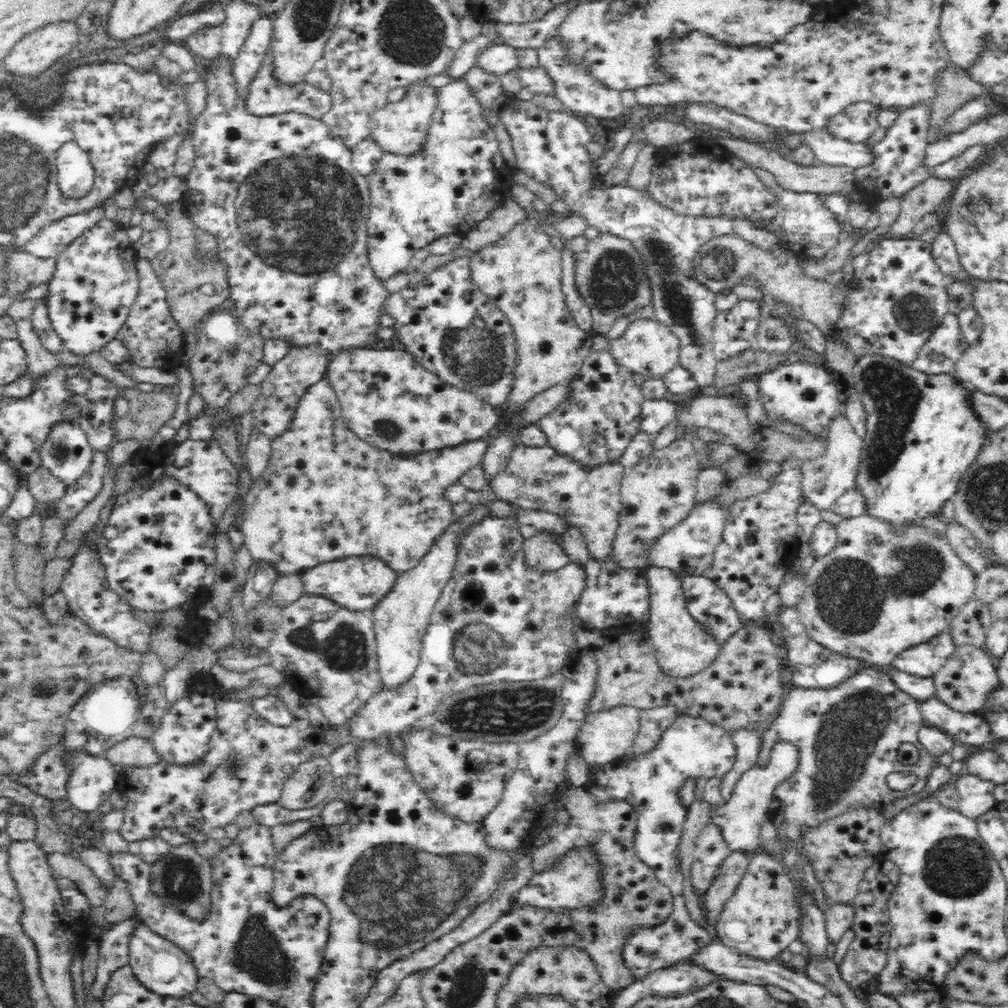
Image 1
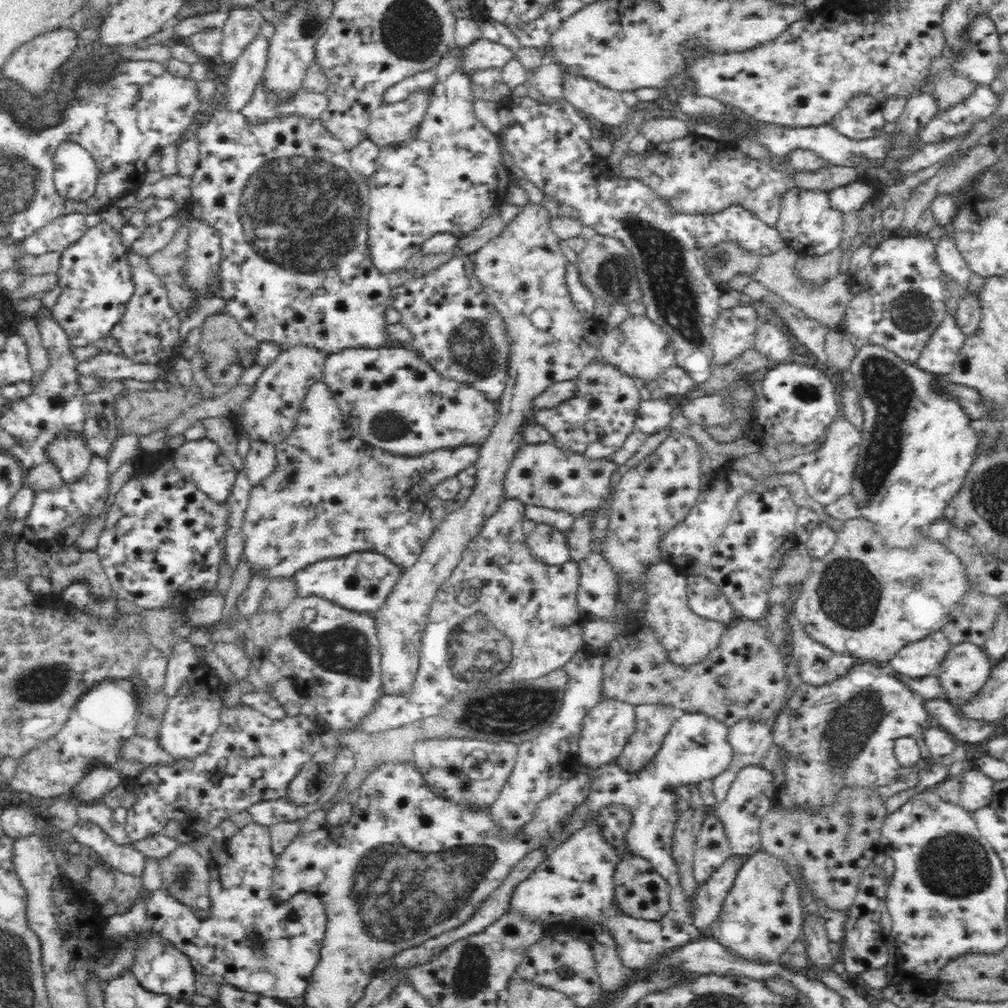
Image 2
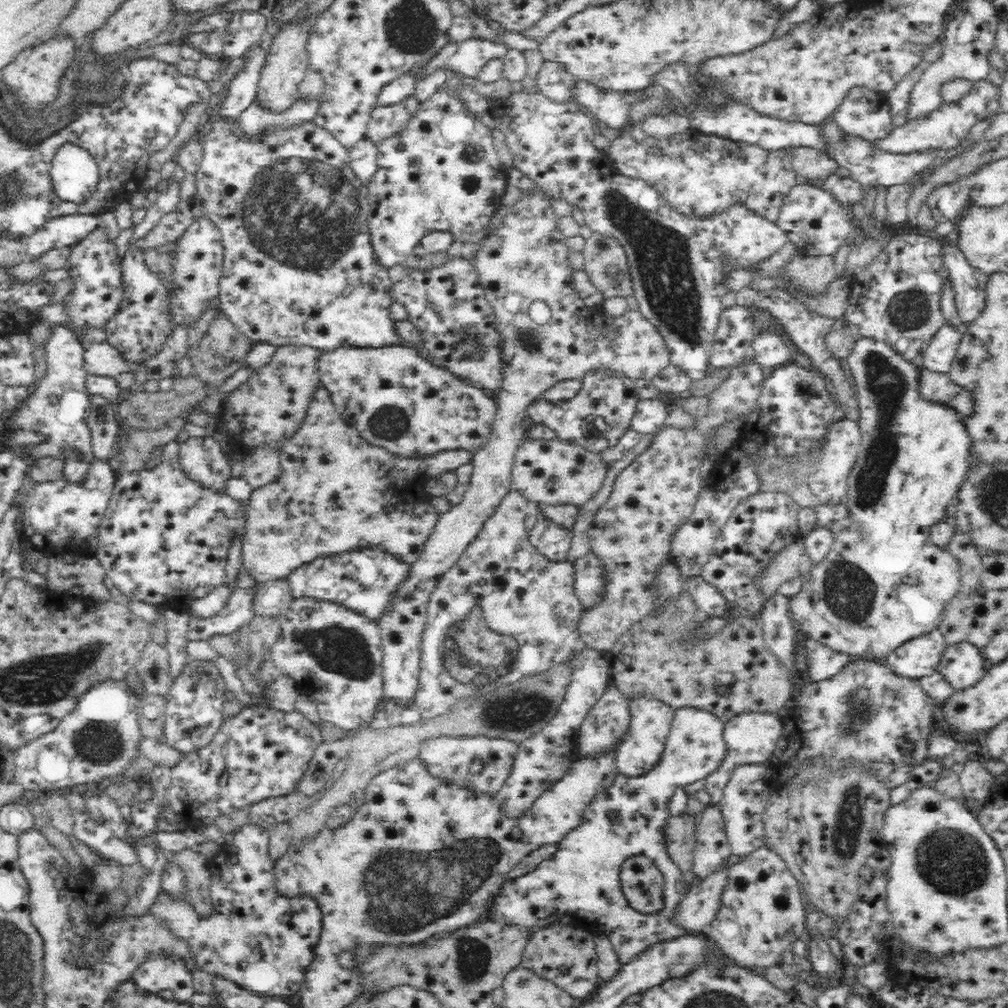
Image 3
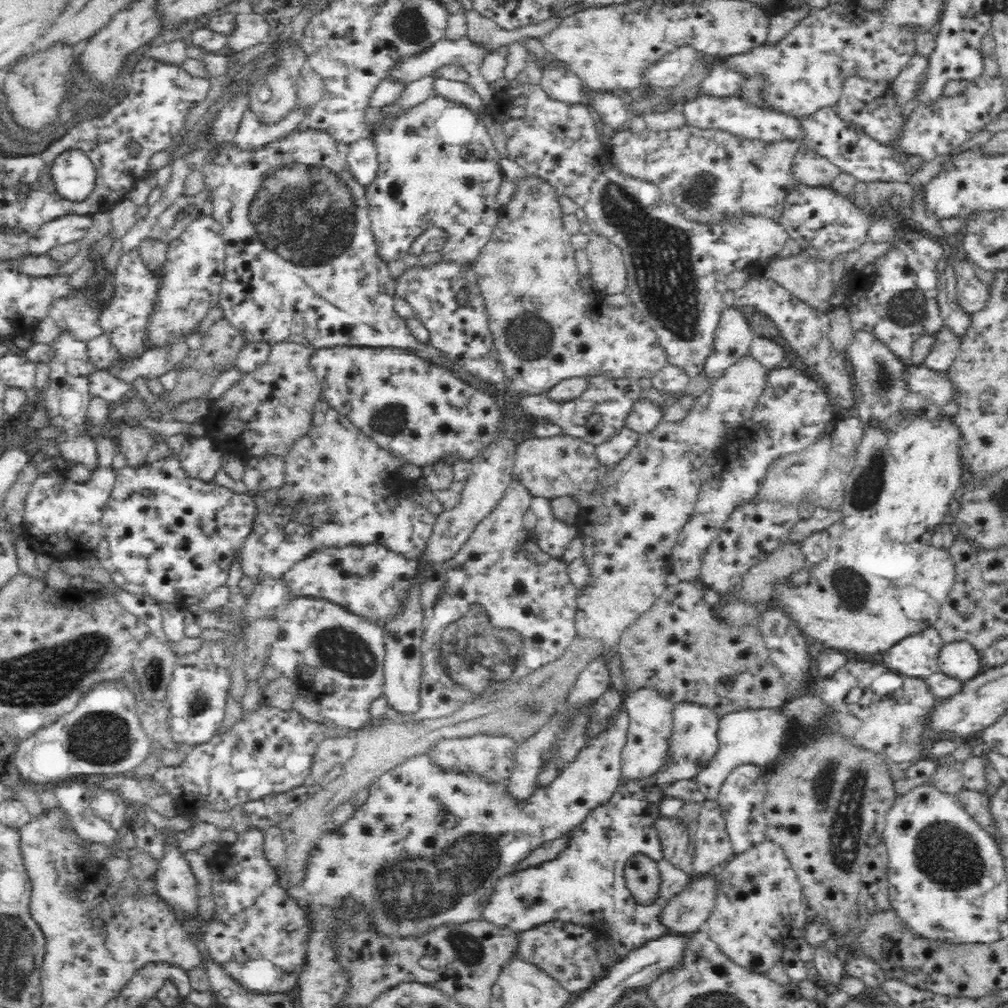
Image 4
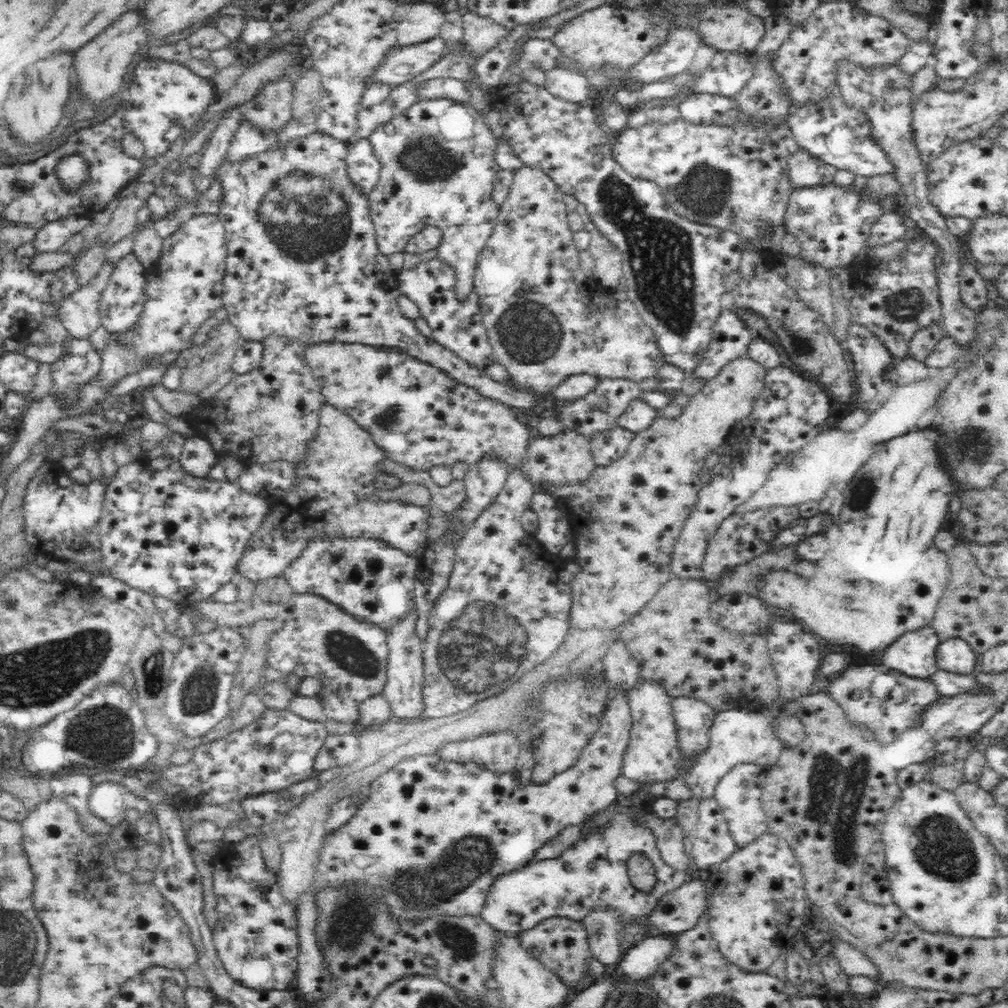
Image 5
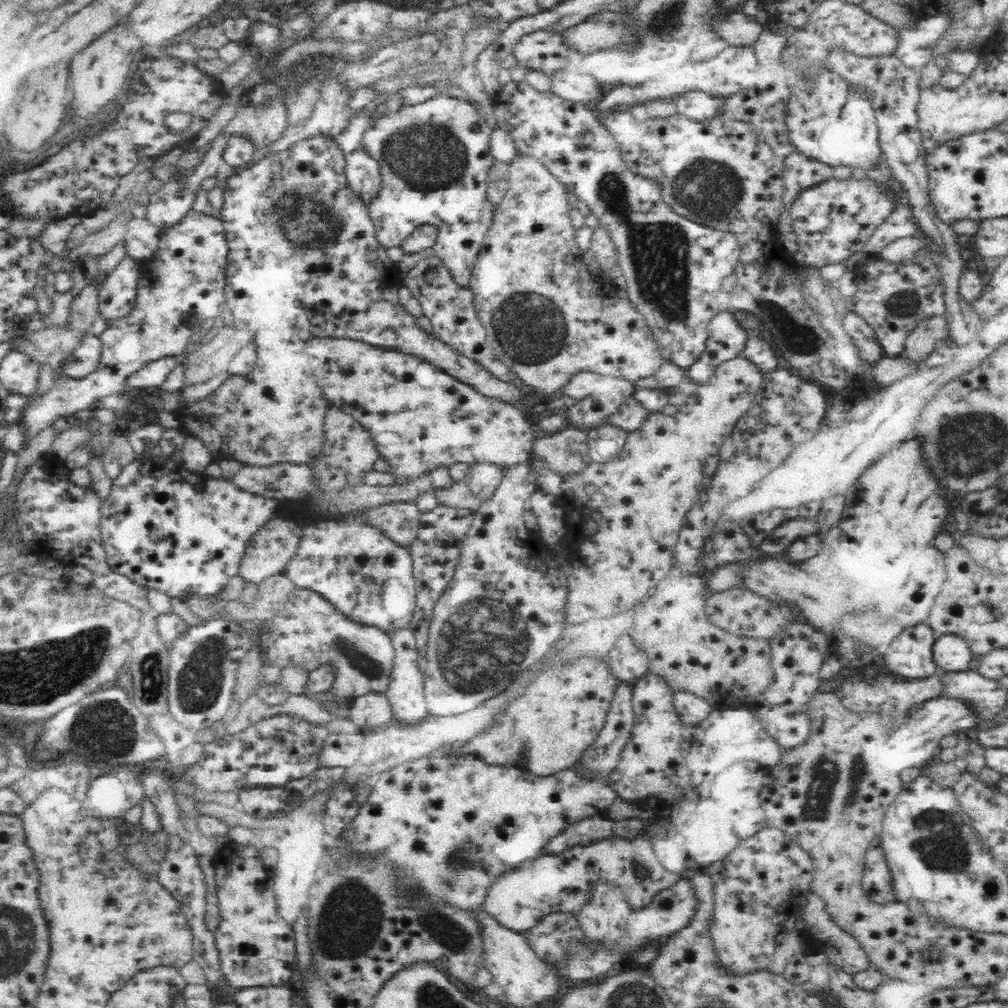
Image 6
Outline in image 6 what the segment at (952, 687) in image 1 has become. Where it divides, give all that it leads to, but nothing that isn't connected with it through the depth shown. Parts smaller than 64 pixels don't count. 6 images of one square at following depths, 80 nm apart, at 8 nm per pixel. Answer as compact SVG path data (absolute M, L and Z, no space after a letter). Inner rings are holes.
M944 633L932 644L933 661L940 671L964 671L974 668L977 658L960 635Z

